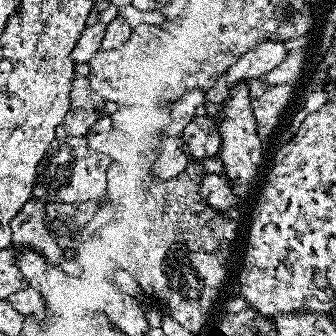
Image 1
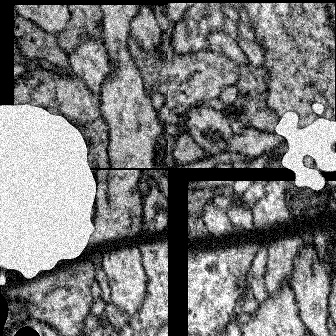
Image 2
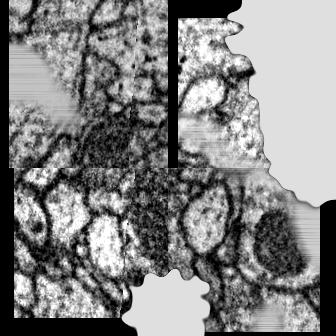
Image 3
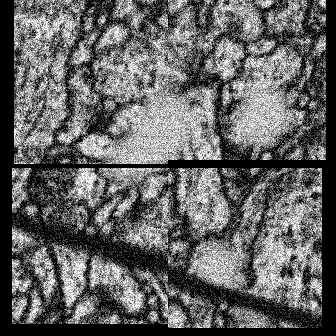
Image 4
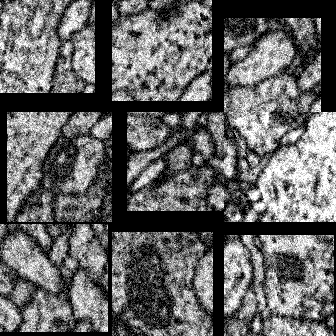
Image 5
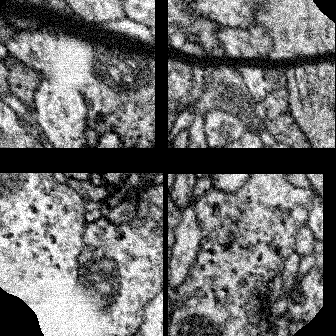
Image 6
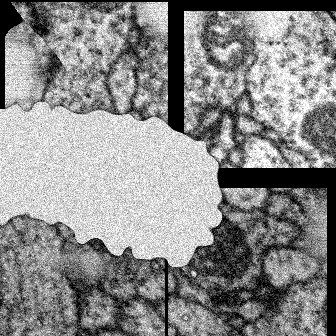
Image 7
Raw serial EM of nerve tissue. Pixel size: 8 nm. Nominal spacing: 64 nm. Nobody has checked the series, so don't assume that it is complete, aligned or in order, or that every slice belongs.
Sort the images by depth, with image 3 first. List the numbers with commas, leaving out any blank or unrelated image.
3, 7, 6, 5, 1, 4, 2

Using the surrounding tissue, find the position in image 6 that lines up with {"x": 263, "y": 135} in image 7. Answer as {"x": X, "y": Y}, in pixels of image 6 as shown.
{"x": 73, "y": 180}

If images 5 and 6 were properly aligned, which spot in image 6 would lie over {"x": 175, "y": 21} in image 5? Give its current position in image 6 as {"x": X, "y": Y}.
{"x": 250, "y": 281}

